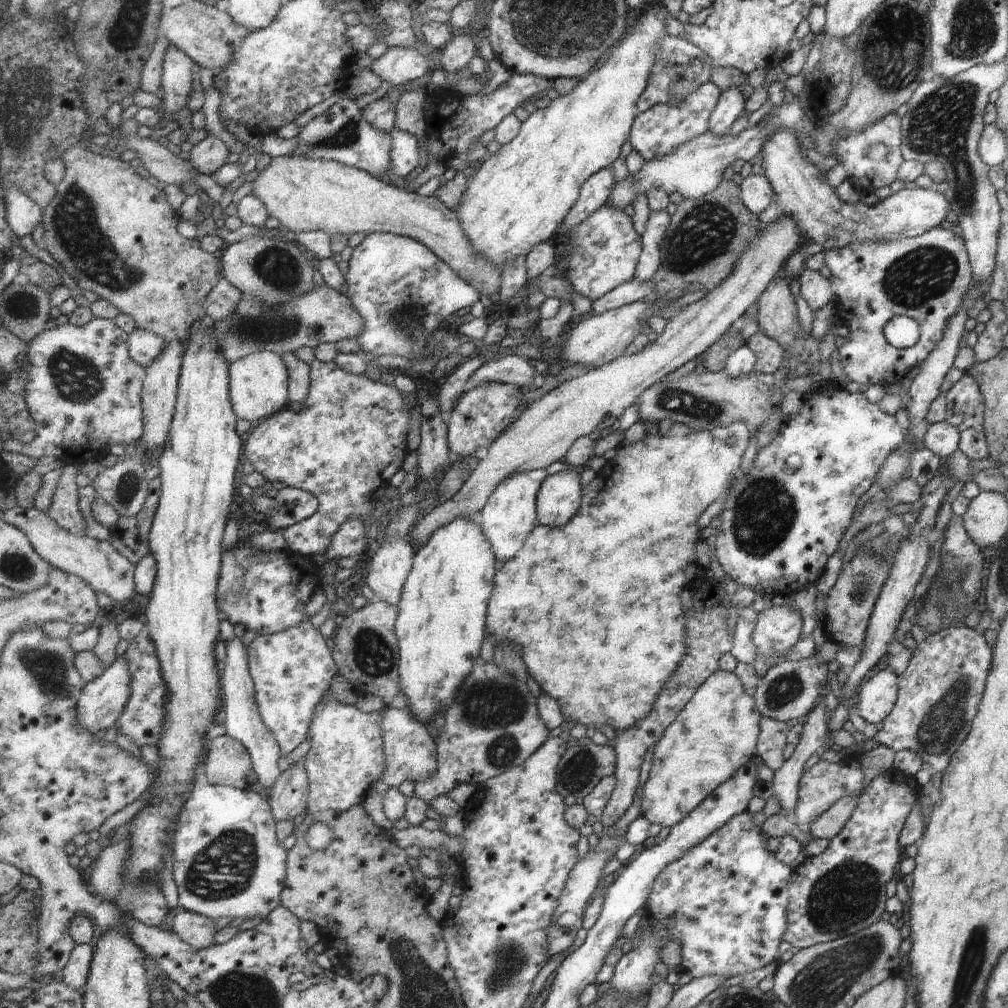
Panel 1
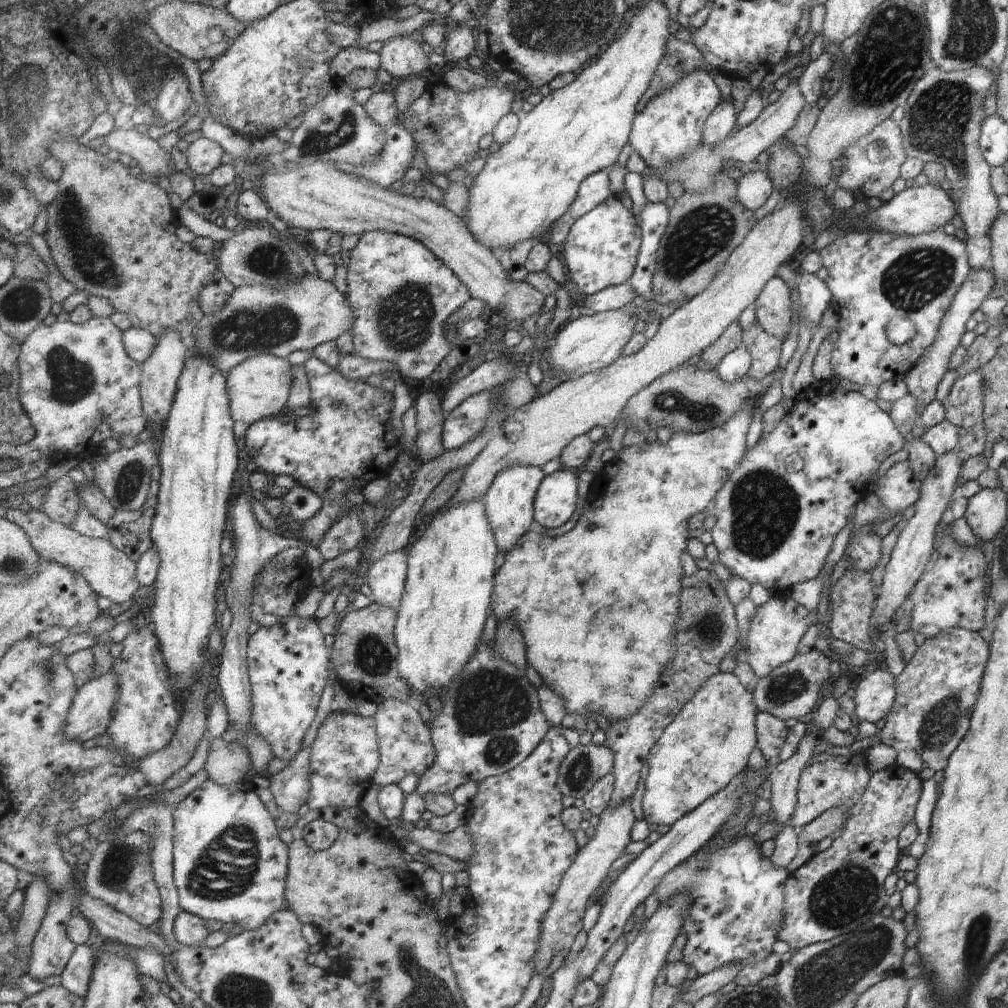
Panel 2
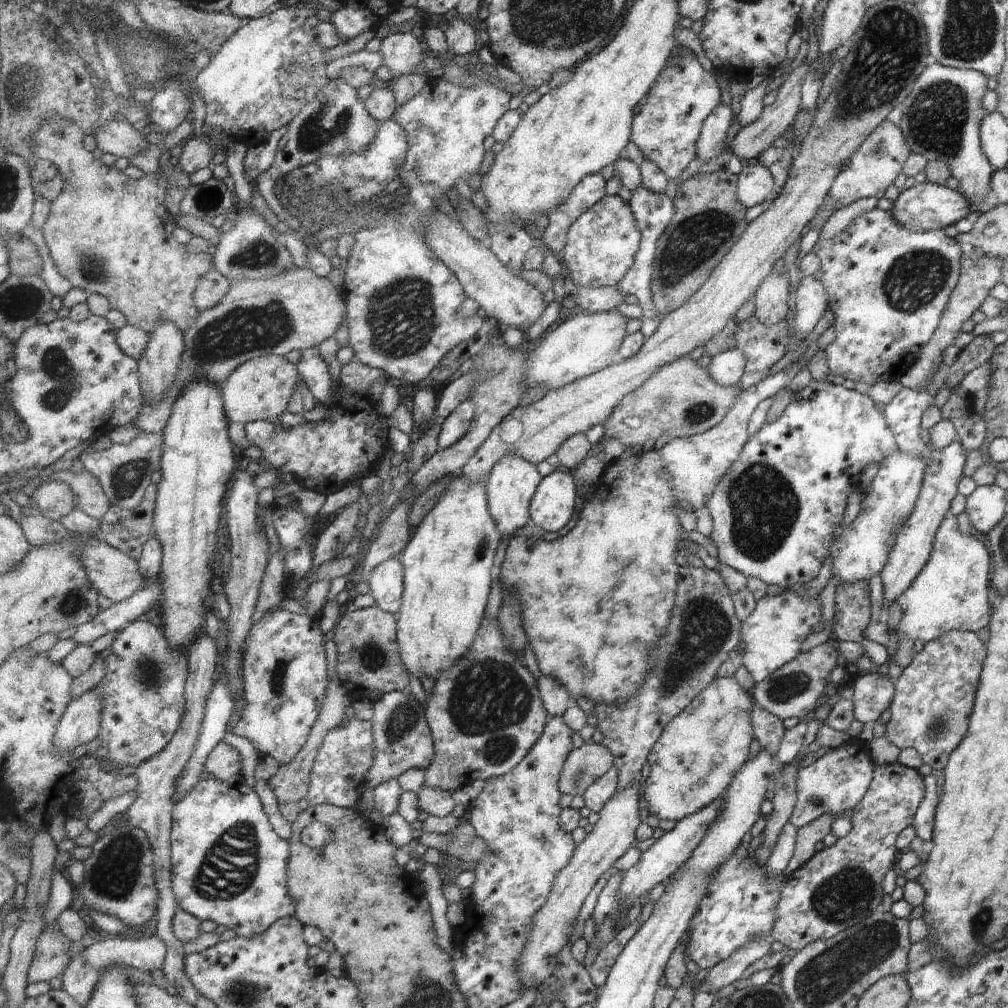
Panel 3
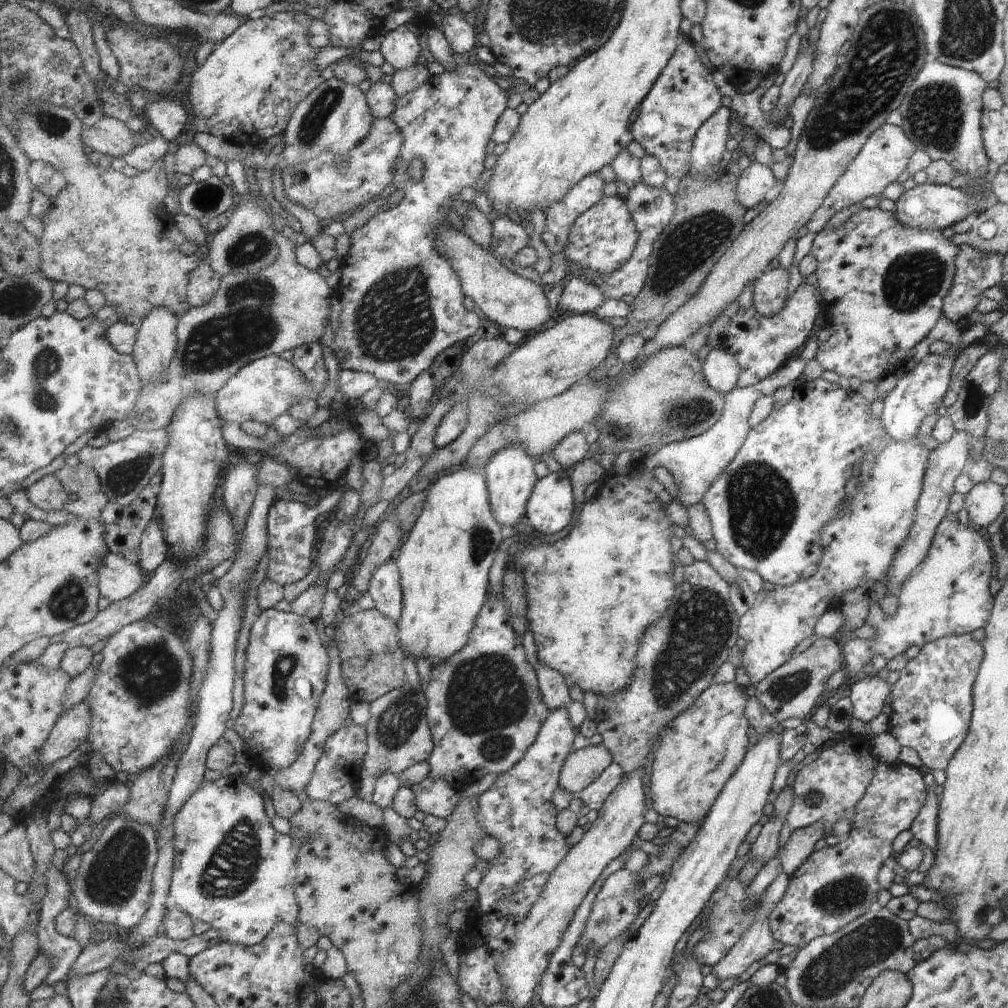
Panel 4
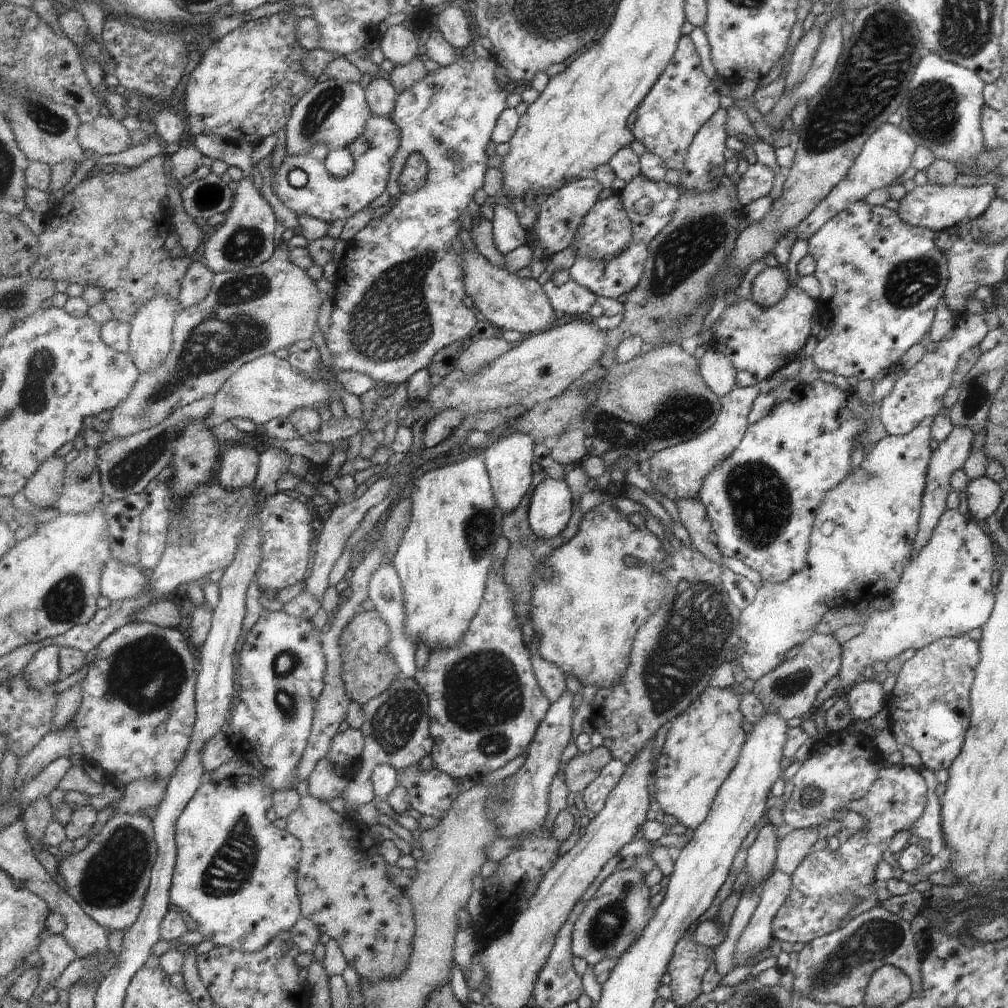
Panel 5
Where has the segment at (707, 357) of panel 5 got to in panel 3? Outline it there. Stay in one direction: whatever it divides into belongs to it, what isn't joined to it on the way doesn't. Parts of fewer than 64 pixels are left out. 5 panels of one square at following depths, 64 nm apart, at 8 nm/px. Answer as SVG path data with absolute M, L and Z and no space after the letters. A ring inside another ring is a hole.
M736 349L715 354L710 359L706 372L714 384L721 387L735 387L740 383L744 359Z

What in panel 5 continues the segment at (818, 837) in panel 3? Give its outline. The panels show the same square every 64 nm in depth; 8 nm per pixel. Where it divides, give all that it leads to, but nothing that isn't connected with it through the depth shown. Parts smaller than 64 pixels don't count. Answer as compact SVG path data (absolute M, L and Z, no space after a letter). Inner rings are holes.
M815 828L792 829L787 836L783 836L783 840L777 839L774 868L790 876L817 839Z

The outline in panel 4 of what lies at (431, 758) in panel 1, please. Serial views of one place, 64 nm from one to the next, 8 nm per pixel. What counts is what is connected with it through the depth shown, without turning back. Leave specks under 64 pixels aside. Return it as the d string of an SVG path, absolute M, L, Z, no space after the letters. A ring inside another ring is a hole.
M408 683L370 703L370 720L365 726L368 733L368 754L365 756L361 781L354 791L356 797L373 803L379 775L385 772L399 775L419 762L430 760L435 740L432 728L429 727L427 710L428 699L424 692Z

